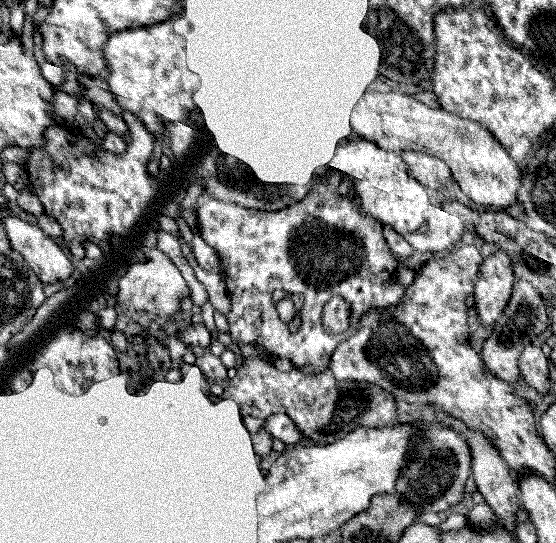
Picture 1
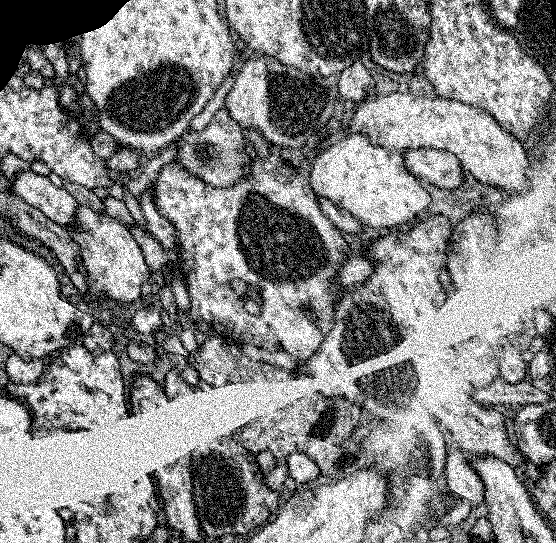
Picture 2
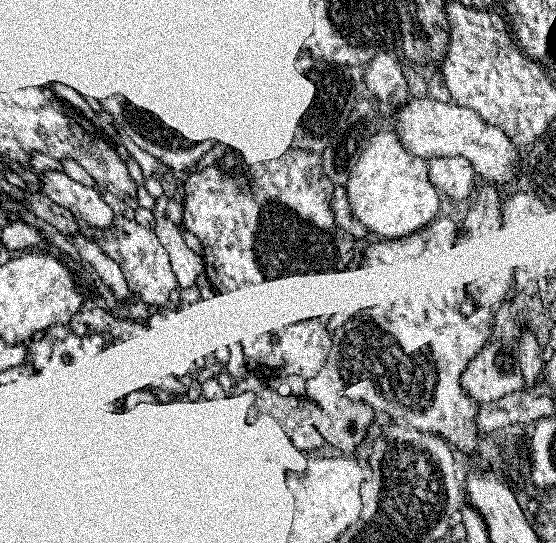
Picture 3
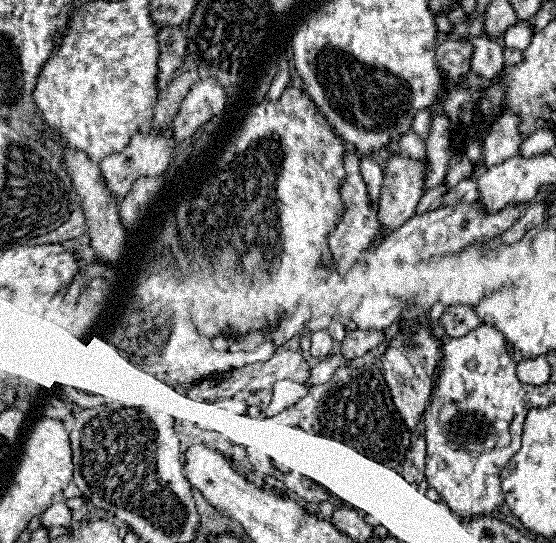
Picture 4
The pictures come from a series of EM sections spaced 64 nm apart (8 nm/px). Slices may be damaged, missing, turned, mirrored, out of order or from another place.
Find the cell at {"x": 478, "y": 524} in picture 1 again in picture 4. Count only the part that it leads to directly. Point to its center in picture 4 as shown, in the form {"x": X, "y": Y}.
{"x": 58, "y": 516}

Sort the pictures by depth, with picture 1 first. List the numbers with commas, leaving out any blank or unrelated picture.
1, 2, 3, 4

